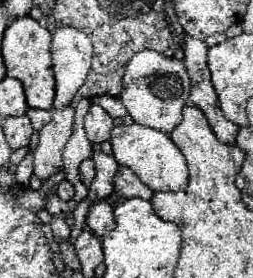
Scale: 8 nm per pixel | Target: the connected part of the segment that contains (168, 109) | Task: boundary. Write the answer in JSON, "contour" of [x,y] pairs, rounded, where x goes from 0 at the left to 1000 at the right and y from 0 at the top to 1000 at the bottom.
{"contour":[[[553,180],[498,230],[490,324],[474,338],[474,360],[538,446],[672,482],[719,432],[719,388],[735,381],[751,320],[743,259],[711,216],[664,209],[617,180]]]}

